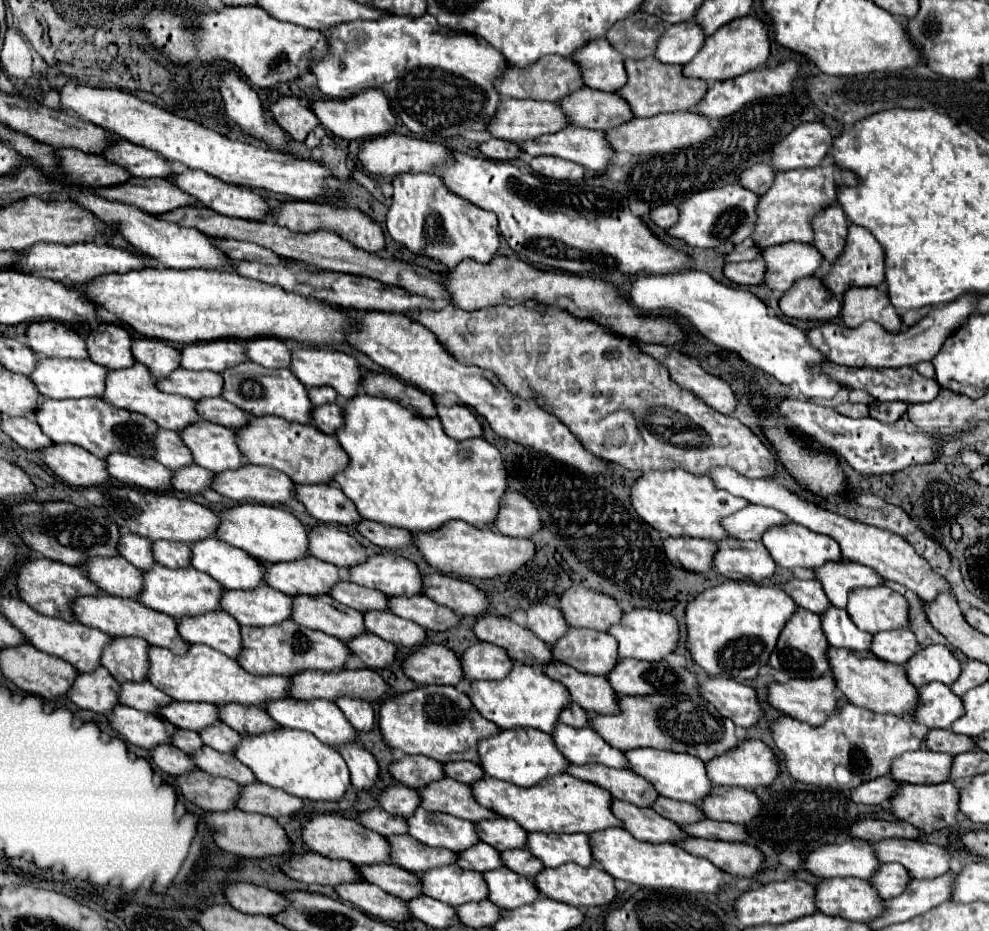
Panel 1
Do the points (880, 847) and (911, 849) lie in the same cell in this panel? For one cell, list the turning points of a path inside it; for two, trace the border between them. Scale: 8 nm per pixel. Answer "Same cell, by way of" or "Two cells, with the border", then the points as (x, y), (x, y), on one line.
Same cell, by way of (896, 849)

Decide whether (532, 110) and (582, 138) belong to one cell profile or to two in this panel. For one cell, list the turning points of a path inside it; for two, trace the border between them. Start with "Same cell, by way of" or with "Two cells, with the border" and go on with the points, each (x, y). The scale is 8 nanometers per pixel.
Two cells, with the border (520, 145), (527, 140), (534, 140), (540, 138), (541, 136), (551, 135), (560, 132), (560, 129), (565, 129), (567, 128), (567, 126), (571, 125)

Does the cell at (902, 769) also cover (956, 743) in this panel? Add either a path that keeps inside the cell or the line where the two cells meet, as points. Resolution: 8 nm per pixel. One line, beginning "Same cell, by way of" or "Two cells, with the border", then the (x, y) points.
Two cells, with the border (925, 747), (935, 752), (946, 752), (947, 754), (951, 754), (951, 756), (954, 757)

